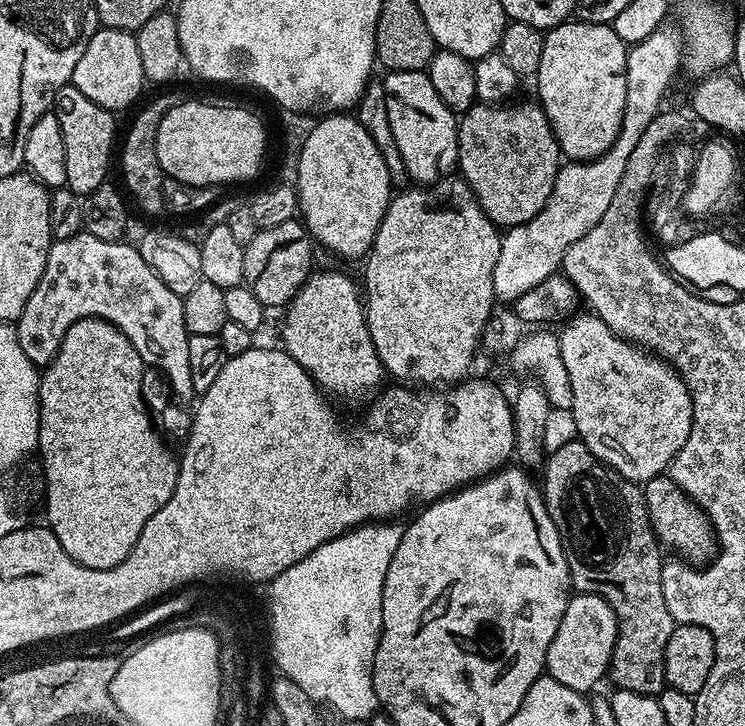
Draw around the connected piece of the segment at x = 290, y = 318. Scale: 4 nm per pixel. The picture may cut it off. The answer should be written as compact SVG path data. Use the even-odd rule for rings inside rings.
M313 271L295 298L286 305L284 314L279 343L329 397L360 400L363 396L371 397L385 383L386 371L371 341L357 281L355 284L340 272Z

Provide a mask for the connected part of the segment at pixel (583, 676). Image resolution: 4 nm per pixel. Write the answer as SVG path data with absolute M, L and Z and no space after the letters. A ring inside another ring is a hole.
M576 592L569 599L566 610L562 614L562 622L558 622L558 634L554 634L554 638L550 644L550 650L544 663L547 675L553 676L558 682L562 682L562 686L570 686L570 690L585 694L591 693L593 691L591 688L603 676L605 679L609 675L617 638L618 622L611 606L602 598L598 598L589 592Z

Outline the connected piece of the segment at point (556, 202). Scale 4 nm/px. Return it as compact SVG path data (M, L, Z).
M671 26L659 28L654 34L650 34L650 38L629 47L624 124L614 146L610 146L610 150L593 160L561 163L547 206L534 214L530 222L522 222L501 235L500 253L494 266L493 278L497 301L515 302L522 298L522 294L526 294L526 290L534 290L538 282L546 282L546 278L557 275L561 271L566 250L570 250L570 246L574 246L574 242L578 242L582 234L590 234L590 230L598 226L602 214L606 214L610 201L614 199L618 182L622 182L622 174L638 138L642 138L646 126L650 126L650 122L654 122L656 115L661 112L663 104L660 103L663 102L676 71L681 71L684 54L681 33L677 29L675 32Z

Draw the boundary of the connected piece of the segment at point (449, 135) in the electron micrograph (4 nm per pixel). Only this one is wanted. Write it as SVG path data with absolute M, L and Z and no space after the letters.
M427 71L388 72L383 81L390 130L394 130L394 142L398 142L404 171L420 186L431 186L451 177L460 163L457 113L451 112L446 102L438 98L438 90L434 90L434 82L430 82Z

